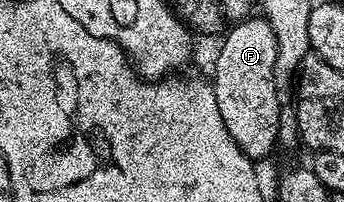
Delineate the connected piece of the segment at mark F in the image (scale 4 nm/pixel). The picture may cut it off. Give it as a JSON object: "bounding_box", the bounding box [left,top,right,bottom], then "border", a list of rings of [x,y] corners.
{"bounding_box":[213,18,279,158],"border":[[[262,18],[240,20],[230,27],[215,56],[213,83],[217,110],[221,110],[225,130],[233,134],[233,142],[246,156],[260,158],[276,151],[279,143],[279,99],[275,89],[277,38],[273,38],[273,26]]]}

